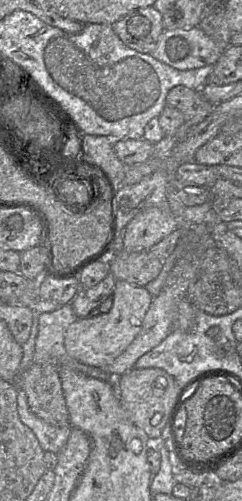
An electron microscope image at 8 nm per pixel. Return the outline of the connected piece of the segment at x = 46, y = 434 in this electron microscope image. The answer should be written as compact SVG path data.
M18 390L17 410L21 422L32 430L43 451L58 454L70 436L72 425L56 427L36 416L30 410L22 390Z

